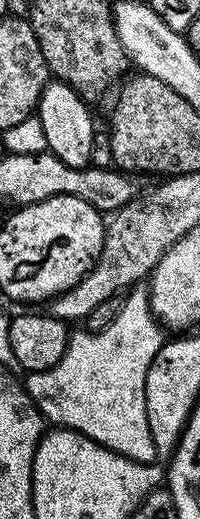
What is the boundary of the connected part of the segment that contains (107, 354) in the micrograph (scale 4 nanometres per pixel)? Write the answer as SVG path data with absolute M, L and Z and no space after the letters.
M133 287L124 296L122 310L118 318L110 322L110 326L106 326L101 332L73 331L68 337L66 354L62 362L58 362L58 366L50 370L27 373L28 397L36 403L40 415L49 425L73 428L75 432L89 436L94 442L106 446L111 452L122 454L126 459L134 460L137 464L153 463L157 459L158 451L151 438L150 426L147 425L146 374L165 341L162 325L152 312L148 301L147 287Z

